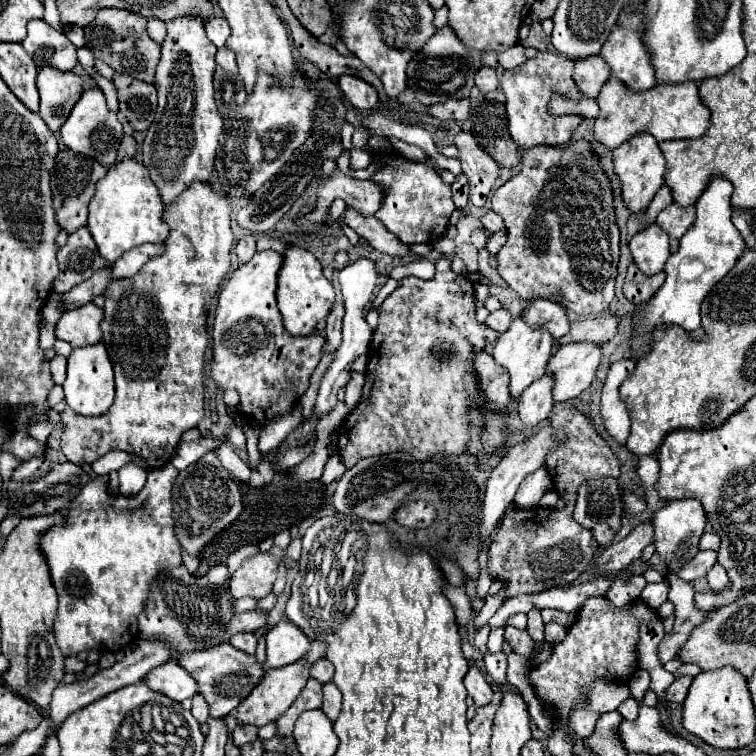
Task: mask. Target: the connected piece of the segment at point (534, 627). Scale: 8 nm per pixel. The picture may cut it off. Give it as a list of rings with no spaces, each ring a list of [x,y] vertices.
[[[532,609],[527,613],[527,633],[531,635],[533,641],[543,641],[543,619],[541,618],[540,609]]]

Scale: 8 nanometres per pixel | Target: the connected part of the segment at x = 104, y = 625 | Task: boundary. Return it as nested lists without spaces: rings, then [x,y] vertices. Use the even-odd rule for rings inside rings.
[[[165,465],[147,475],[143,491],[135,497],[109,495],[107,481],[109,475],[91,479],[81,493],[69,503],[65,523],[61,527],[51,527],[41,535],[39,547],[47,561],[51,583],[59,597],[57,615],[53,621],[53,633],[63,649],[63,655],[87,653],[91,647],[121,647],[125,649],[139,637],[137,617],[149,595],[149,585],[159,569],[181,565],[181,545],[173,531],[173,507],[171,489],[179,471],[173,465]]]

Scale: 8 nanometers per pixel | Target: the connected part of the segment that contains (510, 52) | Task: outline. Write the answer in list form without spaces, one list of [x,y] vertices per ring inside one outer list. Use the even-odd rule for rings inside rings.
[[[515,45],[513,49],[507,49],[505,53],[499,53],[499,65],[503,69],[513,69],[521,63],[525,63],[525,55],[519,53],[519,45]]]

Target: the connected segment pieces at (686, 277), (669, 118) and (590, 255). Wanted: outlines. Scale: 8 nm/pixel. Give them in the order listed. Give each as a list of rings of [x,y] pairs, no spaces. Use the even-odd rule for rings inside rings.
[[[725,179],[711,181],[709,189],[697,201],[697,221],[695,221],[693,229],[689,229],[689,233],[683,235],[679,251],[673,253],[665,263],[665,275],[667,275],[665,283],[633,315],[633,321],[631,321],[633,337],[629,343],[629,351],[631,351],[633,361],[641,361],[649,353],[651,341],[653,341],[653,331],[659,325],[663,325],[663,327],[665,325],[667,327],[679,325],[685,331],[695,331],[701,327],[701,317],[699,317],[701,301],[705,299],[709,289],[721,277],[725,277],[725,273],[729,273],[729,269],[733,269],[735,261],[747,249],[741,233],[731,223],[731,215],[733,215],[733,209],[731,209],[729,181],[725,181]]]
[[[613,77],[605,83],[599,93],[599,115],[593,123],[593,135],[609,151],[617,149],[625,141],[639,133],[649,133],[657,141],[673,139],[697,139],[709,127],[709,109],[699,99],[697,83],[689,85],[657,85],[649,93],[629,93],[625,85],[617,85]]]
[[[585,139],[581,141],[575,141],[571,145],[565,145],[565,149],[545,149],[545,147],[539,147],[539,149],[529,149],[529,153],[523,153],[523,161],[521,161],[523,169],[519,175],[515,175],[513,179],[509,179],[505,185],[501,185],[493,197],[491,197],[491,203],[493,203],[493,211],[499,213],[505,221],[505,227],[507,227],[507,243],[503,245],[503,249],[499,251],[497,255],[497,261],[499,261],[499,275],[503,277],[503,281],[507,283],[507,287],[511,287],[521,299],[525,301],[533,301],[533,299],[549,299],[549,301],[555,301],[559,305],[563,305],[565,309],[577,313],[577,315],[583,315],[583,317],[589,317],[589,315],[597,315],[597,313],[603,313],[605,309],[609,309],[613,297],[615,297],[615,277],[617,277],[617,261],[619,261],[619,229],[617,229],[617,223],[615,223],[615,211],[613,211],[613,197],[611,197],[611,183],[609,179],[605,177],[597,157],[591,153],[589,149],[589,143]]]

